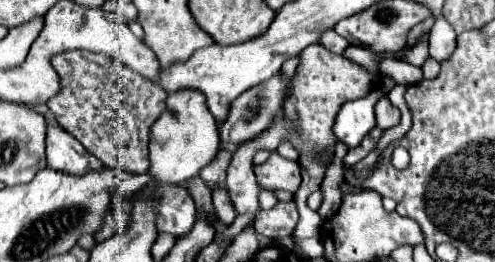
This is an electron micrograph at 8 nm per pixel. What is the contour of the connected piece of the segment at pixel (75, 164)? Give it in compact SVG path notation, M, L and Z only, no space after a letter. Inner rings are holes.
M46 122L46 160L52 170L68 174L84 174L88 168L102 168L102 162L94 158L86 148L56 122Z

